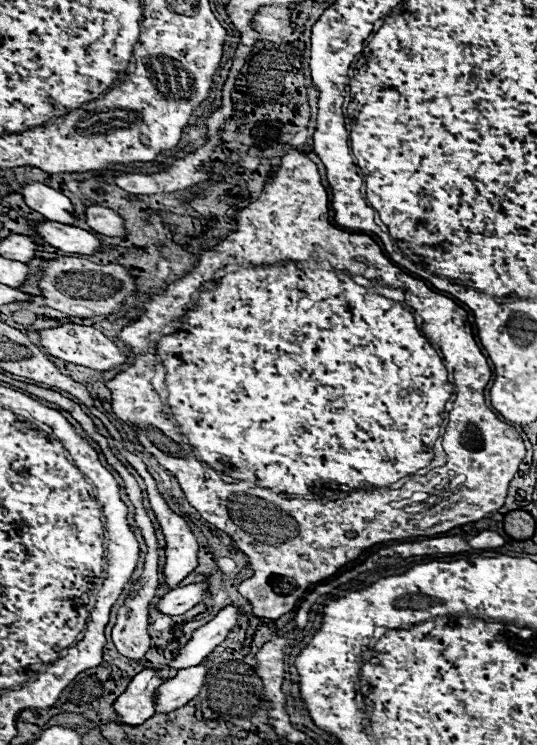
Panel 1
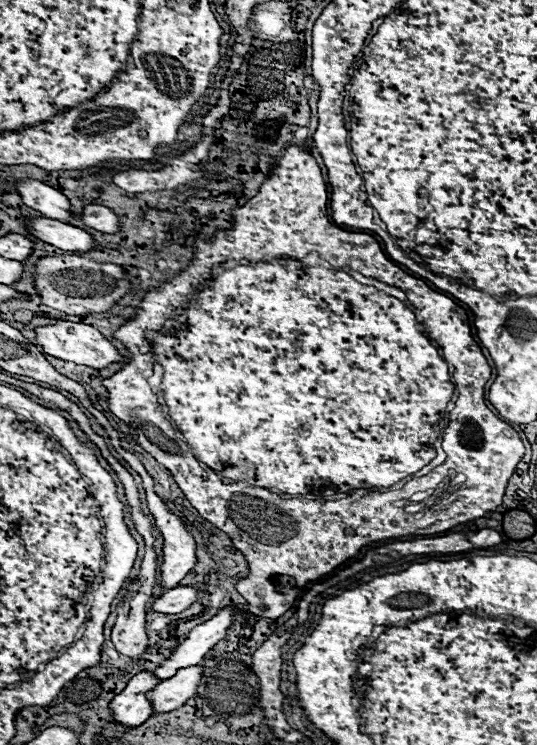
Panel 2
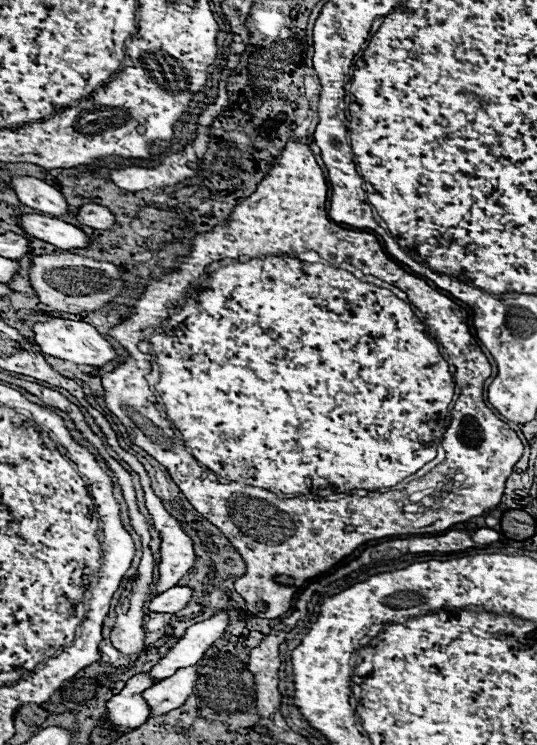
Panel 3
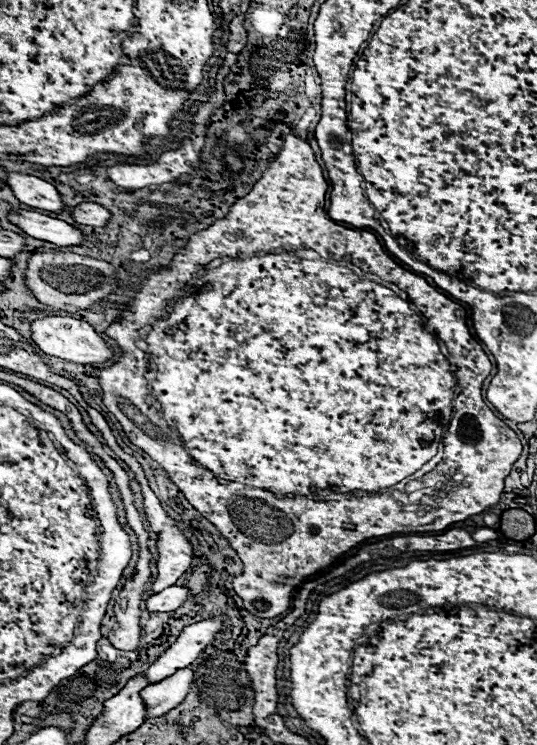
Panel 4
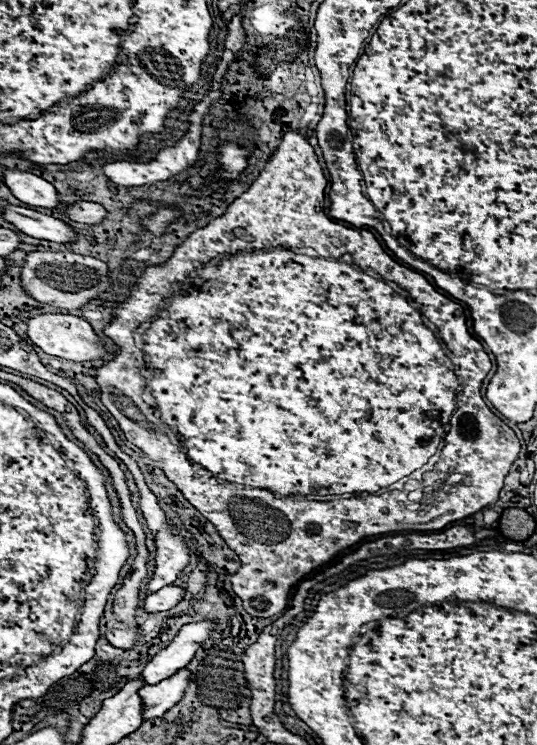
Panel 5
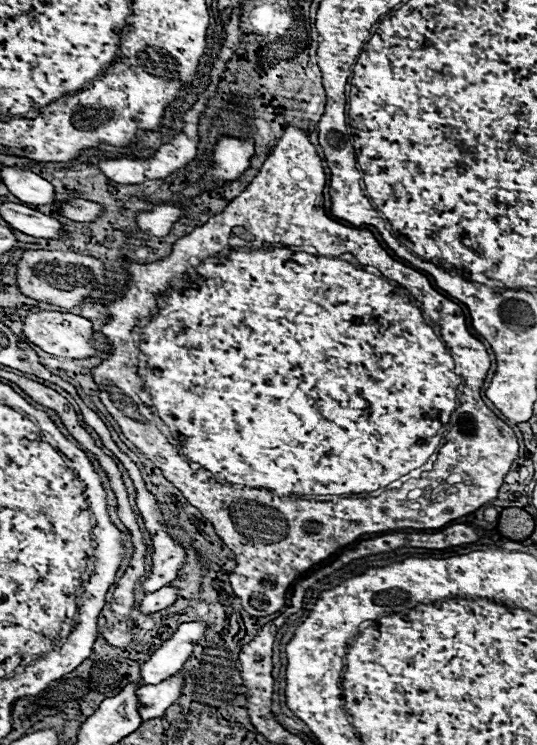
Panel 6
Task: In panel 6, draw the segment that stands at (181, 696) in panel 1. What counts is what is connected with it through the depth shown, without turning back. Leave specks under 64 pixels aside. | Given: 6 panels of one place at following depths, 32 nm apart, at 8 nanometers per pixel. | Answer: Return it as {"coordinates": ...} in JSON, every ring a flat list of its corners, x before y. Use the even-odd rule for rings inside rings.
{"coordinates":[[176,674,158,684,144,684,138,688,136,696,140,700,142,720,152,720,164,716,164,712,180,698,184,676]]}

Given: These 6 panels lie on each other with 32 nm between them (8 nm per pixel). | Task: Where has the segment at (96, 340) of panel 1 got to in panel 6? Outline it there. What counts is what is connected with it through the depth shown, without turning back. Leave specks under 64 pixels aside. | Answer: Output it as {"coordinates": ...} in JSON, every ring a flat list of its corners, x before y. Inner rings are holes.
{"coordinates":[[40,310,40,312,28,314,22,322,24,322,24,336,28,338,28,342,40,346,44,352,48,352,52,356,62,356,62,358,90,358,90,356,98,356,100,354,90,344,90,340,92,340,92,324,90,324,90,320,86,320,82,316,68,314,68,312]]}

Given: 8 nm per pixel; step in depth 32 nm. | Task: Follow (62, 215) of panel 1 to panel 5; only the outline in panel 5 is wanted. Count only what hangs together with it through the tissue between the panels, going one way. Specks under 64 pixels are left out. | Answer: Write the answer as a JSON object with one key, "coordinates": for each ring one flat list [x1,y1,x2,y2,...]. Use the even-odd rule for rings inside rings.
{"coordinates":[[4,170,4,182,10,188,10,192,28,206,40,206,40,208,60,206,54,186,32,172]]}

